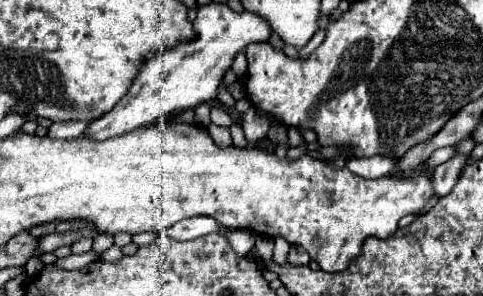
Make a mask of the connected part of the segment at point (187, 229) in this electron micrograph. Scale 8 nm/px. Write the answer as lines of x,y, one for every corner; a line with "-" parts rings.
190,217
190,219
178,221
170,229
164,229
162,235
176,239
176,241
190,241
206,233
220,233
220,227
222,225
212,217

